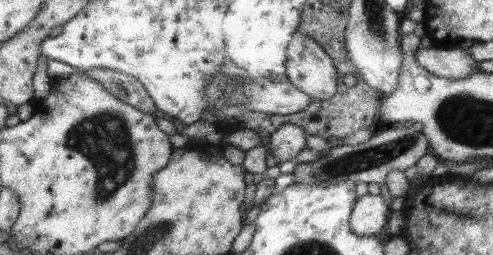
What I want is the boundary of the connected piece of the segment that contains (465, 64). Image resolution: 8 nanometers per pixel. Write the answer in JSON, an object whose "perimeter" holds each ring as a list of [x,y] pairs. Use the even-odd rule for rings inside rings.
{"perimeter":[[[451,47],[417,48],[413,53],[417,64],[435,77],[445,79],[463,79],[469,73],[477,71],[477,62],[469,56],[466,49]]]}

